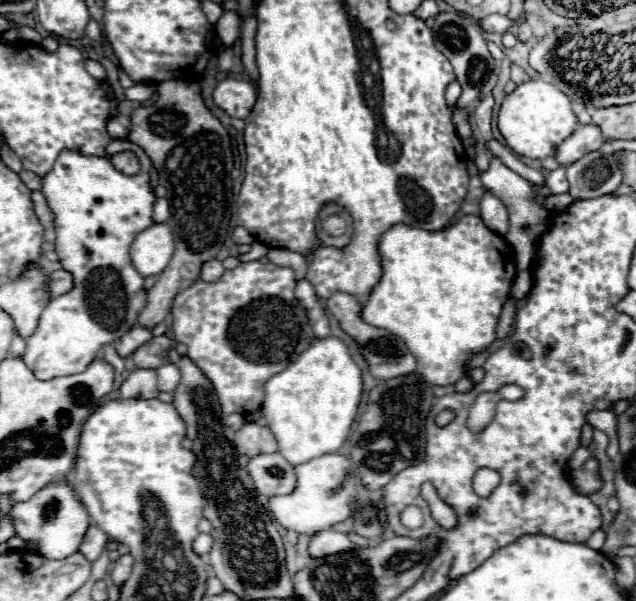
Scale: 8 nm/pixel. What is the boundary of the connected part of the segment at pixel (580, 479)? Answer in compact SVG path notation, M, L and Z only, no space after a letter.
M587 461L581 469L571 473L571 483L579 493L593 493L601 487L599 475L597 475L597 463L595 461Z

